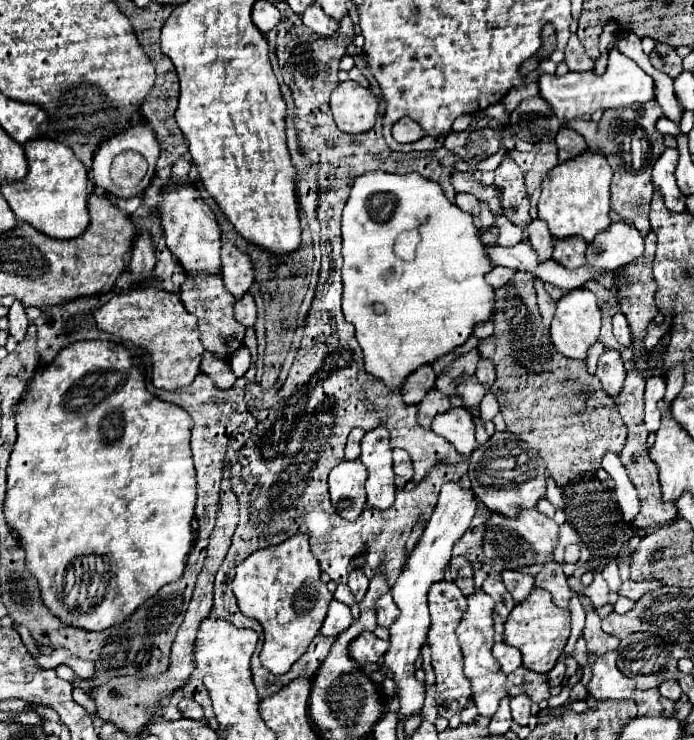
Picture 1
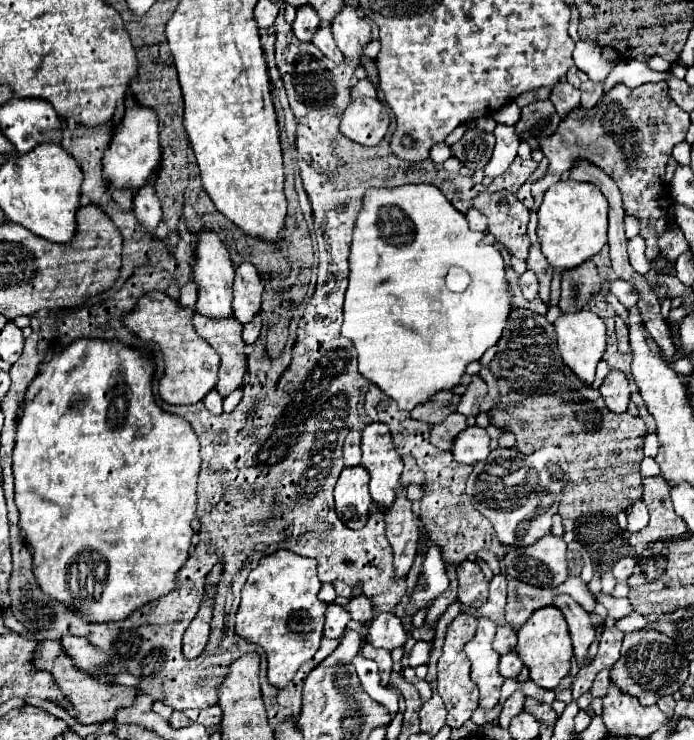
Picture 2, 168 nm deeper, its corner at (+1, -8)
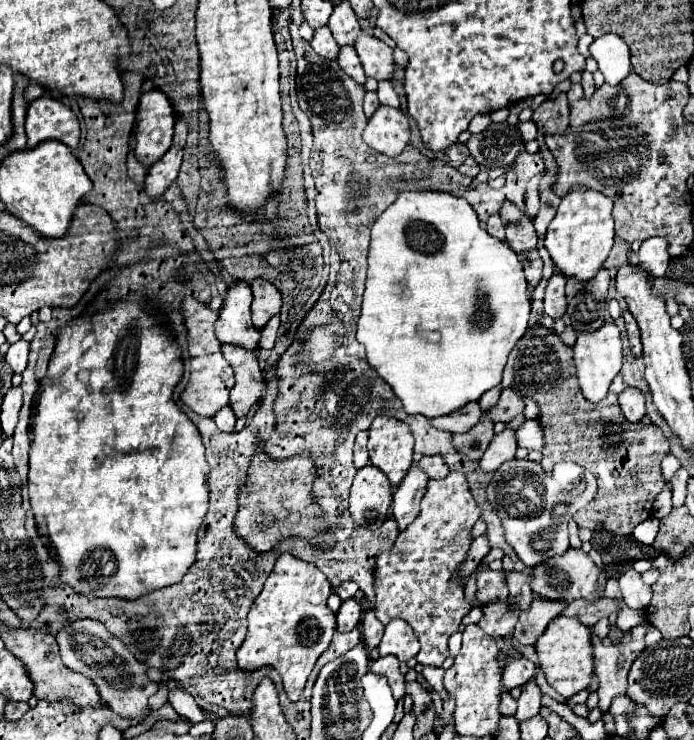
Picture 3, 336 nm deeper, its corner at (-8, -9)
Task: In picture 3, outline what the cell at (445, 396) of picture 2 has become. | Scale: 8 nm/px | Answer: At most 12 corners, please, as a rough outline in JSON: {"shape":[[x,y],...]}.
{"shape":[[479,402],[431,418],[431,426],[457,434],[469,430],[481,416]]}

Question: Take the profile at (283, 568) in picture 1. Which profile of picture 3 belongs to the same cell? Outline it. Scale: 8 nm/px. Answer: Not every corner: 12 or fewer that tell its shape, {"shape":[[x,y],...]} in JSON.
{"shape":[[281,554],[253,602],[243,670],[299,700],[335,614],[321,570]]}

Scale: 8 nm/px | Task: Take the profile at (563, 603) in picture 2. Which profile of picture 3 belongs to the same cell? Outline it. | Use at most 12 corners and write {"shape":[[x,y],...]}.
{"shape":[[645,624],[627,646],[605,646],[591,634],[599,708],[625,694],[627,672],[645,648]]}

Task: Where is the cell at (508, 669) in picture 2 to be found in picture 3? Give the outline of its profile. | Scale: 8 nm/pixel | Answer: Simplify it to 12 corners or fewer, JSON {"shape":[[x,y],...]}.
{"shape":[[525,656],[507,662],[501,680],[511,690],[535,674]]}

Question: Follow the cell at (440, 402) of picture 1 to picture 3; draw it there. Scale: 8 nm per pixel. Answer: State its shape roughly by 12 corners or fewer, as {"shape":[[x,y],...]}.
{"shape":[[481,418],[453,446],[469,460],[481,458],[495,436],[493,422]]}

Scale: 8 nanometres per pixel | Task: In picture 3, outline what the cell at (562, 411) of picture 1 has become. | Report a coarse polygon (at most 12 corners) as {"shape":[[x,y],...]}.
{"shape":[[543,324],[517,342],[515,390],[539,406],[541,466],[599,484],[581,528],[631,534],[665,486],[669,442],[577,384]]}

